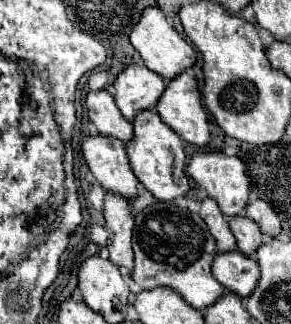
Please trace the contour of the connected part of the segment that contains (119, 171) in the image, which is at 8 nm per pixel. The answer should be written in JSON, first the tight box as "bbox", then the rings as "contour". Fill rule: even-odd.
{"bbox":[82,135,138,199],"contour":[[[86,135],[82,141],[82,153],[88,169],[104,189],[128,199],[136,195],[138,179],[128,165],[122,141],[106,135]]]}

